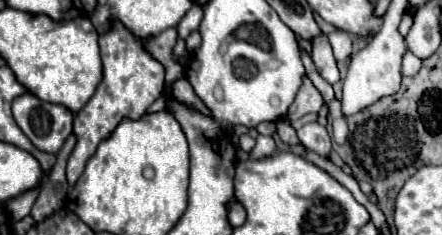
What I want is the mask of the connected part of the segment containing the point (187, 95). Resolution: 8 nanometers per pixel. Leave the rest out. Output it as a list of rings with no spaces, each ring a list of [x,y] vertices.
[[[181,77],[181,79],[177,79],[177,81],[171,83],[171,93],[173,93],[175,99],[179,99],[179,101],[183,101],[183,103],[187,103],[187,105],[193,105],[193,107],[197,107],[201,113],[209,115],[209,111],[207,111],[207,109],[203,107],[203,103],[197,99],[197,95],[195,95],[191,83],[189,83],[185,77]]]

